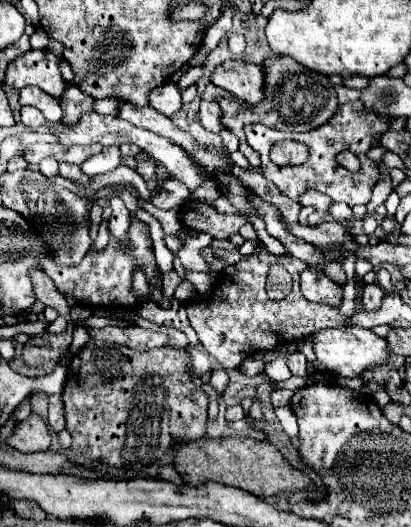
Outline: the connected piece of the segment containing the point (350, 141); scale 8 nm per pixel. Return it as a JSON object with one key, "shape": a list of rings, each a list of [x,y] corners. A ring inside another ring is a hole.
{"shape":[[[356,100],[356,102],[346,102],[342,106],[338,106],[336,114],[332,116],[332,120],[328,120],[324,126],[316,128],[305,133],[296,133],[274,130],[264,126],[264,124],[246,124],[244,126],[246,130],[246,138],[250,142],[250,146],[260,154],[262,158],[262,174],[272,182],[272,184],[278,184],[278,190],[282,194],[286,194],[288,198],[292,200],[298,200],[300,194],[304,194],[306,190],[314,188],[322,194],[328,194],[334,202],[346,202],[348,206],[356,206],[356,204],[368,204],[370,200],[370,194],[372,194],[372,186],[376,184],[378,176],[380,176],[380,170],[378,170],[378,164],[368,160],[366,158],[366,152],[368,148],[372,146],[372,134],[378,130],[378,132],[384,132],[388,128],[388,122],[384,116],[376,116],[376,114],[366,114],[362,110],[362,102]],[[281,139],[290,139],[301,142],[309,148],[308,160],[300,166],[278,166],[270,160],[270,148],[274,146],[274,142],[278,142]],[[344,150],[350,150],[352,154],[356,154],[362,162],[362,170],[360,172],[348,172],[346,168],[340,168],[338,162],[336,162],[336,156],[338,152],[344,152]]]}

